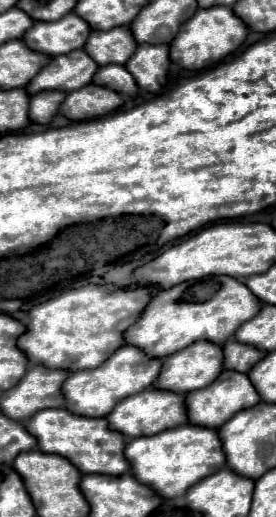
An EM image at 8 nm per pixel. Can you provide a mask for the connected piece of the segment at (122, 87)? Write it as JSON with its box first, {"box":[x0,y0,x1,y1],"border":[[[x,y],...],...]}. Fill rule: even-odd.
{"box":[92,65,138,97],"border":[[[104,65],[104,67],[100,67],[98,73],[94,73],[92,83],[114,89],[116,93],[122,93],[122,95],[132,95],[134,97],[138,93],[136,81],[126,71],[124,65]]]}

